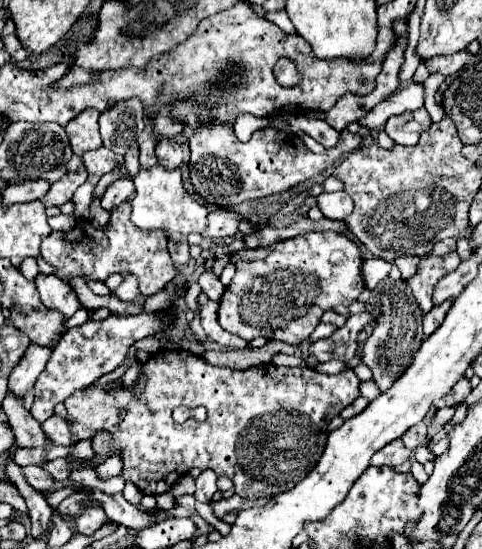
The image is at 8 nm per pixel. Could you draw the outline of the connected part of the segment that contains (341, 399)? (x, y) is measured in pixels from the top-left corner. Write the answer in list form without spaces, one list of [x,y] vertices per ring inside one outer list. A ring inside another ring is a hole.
[[[162,349],[152,353],[150,359],[140,365],[140,373],[146,375],[142,395],[134,393],[138,381],[134,381],[130,387],[116,387],[114,383],[90,385],[86,391],[76,391],[74,399],[66,399],[64,407],[68,411],[72,441],[76,443],[82,439],[92,439],[98,431],[110,433],[112,453],[122,453],[122,479],[132,481],[144,495],[160,495],[168,491],[194,467],[200,471],[212,469],[216,475],[230,477],[234,481],[236,493],[246,499],[274,497],[282,491],[288,491],[294,487],[294,483],[300,483],[310,473],[314,463],[318,463],[318,455],[326,443],[324,439],[308,439],[308,421],[328,423],[360,395],[360,379],[352,369],[346,369],[338,375],[326,375],[308,367],[276,367],[266,363],[238,371],[228,367],[214,367],[206,363],[204,357],[178,349]],[[178,405],[190,409],[202,405],[206,407],[208,417],[206,421],[196,421],[190,417],[182,425],[174,423],[172,411]]]

